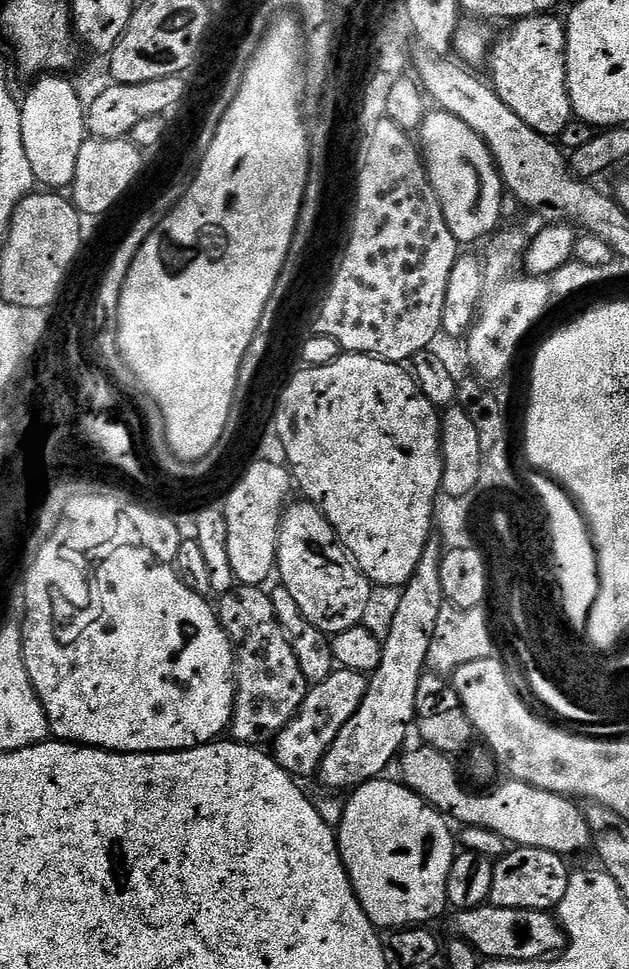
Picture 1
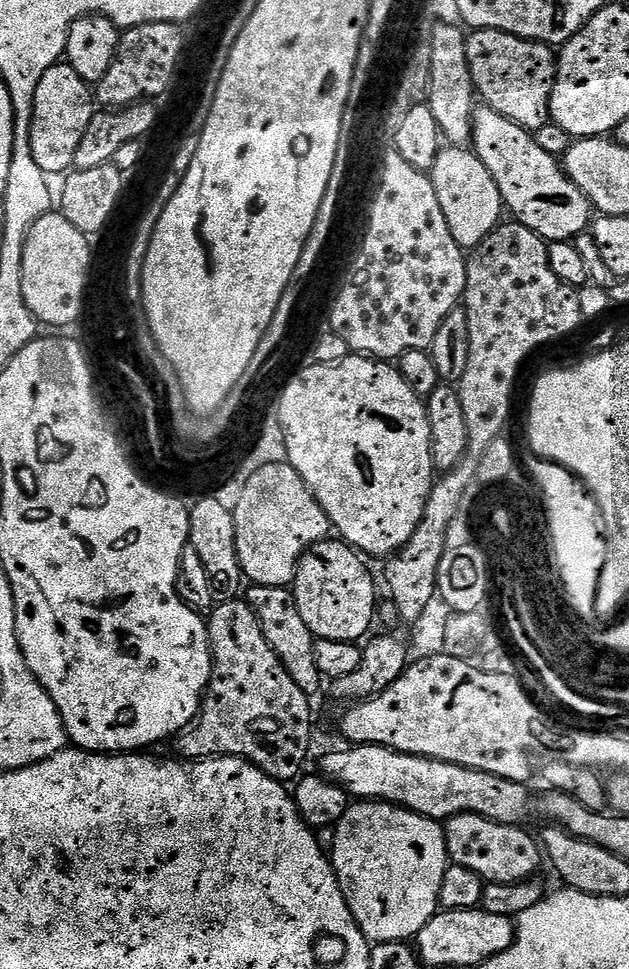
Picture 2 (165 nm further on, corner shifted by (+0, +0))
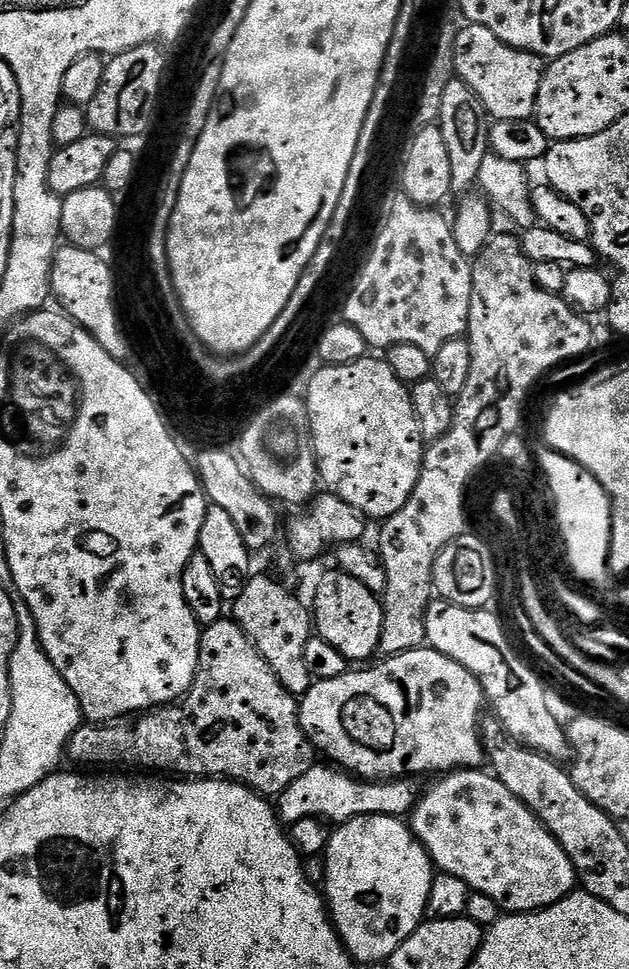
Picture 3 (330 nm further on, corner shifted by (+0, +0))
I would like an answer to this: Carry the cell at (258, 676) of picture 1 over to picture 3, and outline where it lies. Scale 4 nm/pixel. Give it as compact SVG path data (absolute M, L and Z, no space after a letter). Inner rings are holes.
M225 618L207 625L201 631L198 670L187 694L180 697L174 704L166 704L162 708L154 708L139 714L124 716L120 720L109 720L107 724L81 723L80 729L68 740L66 756L69 761L72 759L76 764L129 764L132 767L129 769L132 770L155 770L160 774L175 774L180 778L223 778L234 780L237 784L245 784L247 788L253 788L254 791L265 798L279 797L280 793L286 790L286 786L290 786L290 782L302 778L302 774L306 774L306 770L310 770L318 760L316 749L313 748L308 740L308 735L304 733L300 725L300 705L297 697L291 696L286 690L286 686L282 686L282 682L278 682L278 674L274 674L274 670L270 670L266 658L262 658L262 654L258 654L258 650L242 630L242 626L238 626L236 621L231 618Z

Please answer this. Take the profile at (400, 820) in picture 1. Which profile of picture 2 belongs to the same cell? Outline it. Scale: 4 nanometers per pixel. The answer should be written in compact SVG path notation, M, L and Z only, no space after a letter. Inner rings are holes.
M379 800L349 803L335 827L337 833L330 859L356 925L368 941L376 944L411 941L440 908L442 874L446 874L450 863L443 827L437 821L419 816L408 808L382 804Z

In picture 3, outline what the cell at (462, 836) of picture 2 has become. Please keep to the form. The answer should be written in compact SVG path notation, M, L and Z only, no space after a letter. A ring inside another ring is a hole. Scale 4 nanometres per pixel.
M431 646L389 656L379 662L377 668L368 668L365 672L349 670L338 678L315 681L299 701L300 725L317 753L361 780L417 778L423 772L468 768L465 772L452 772L442 777L425 796L423 793L417 799L410 813L412 832L427 850L433 865L439 871L454 874L454 878L462 878L473 892L494 898L498 907L508 914L537 912L554 906L558 903L556 892L548 892L548 888L560 888L567 896L577 891L576 871L562 848L560 876L556 876L556 852L552 852L552 848L556 848L558 842L554 834L546 830L544 823L517 796L506 790L499 775L472 769L486 760L480 735L480 711L486 708L486 701L478 678L474 678L466 666Z

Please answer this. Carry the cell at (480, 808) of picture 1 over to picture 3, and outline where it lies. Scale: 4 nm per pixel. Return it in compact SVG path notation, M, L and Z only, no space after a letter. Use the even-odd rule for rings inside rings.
M317 762L313 764L310 770L306 770L306 774L302 774L302 778L290 782L290 786L286 786L286 790L280 793L275 801L274 807L283 823L291 826L302 819L318 819L325 821L329 825L339 826L350 822L354 818L362 818L363 816L395 816L404 818L411 813L416 807L418 799L418 791L411 779L401 778L398 780L361 780L360 777L351 775L339 767L333 766L328 762Z

